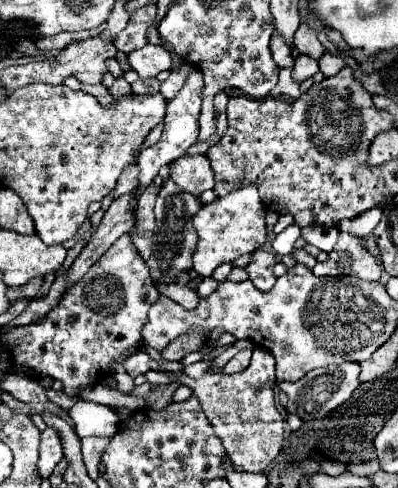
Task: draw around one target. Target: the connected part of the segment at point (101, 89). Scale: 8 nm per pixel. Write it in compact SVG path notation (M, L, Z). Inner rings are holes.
M82 83L82 91L94 95L102 105L110 105L112 103L112 95L108 93L108 89L102 83L98 83L98 85L86 85L86 83Z

